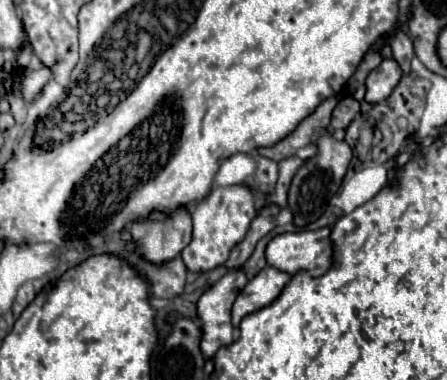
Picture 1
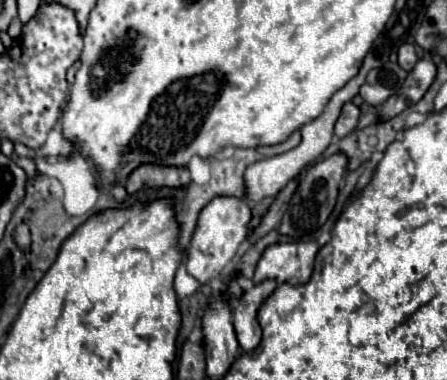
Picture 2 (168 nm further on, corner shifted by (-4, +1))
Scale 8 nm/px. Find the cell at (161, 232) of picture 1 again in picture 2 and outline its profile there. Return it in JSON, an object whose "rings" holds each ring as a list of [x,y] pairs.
{"rings":[[[140,165],[126,181],[126,191],[136,193],[144,185],[150,187],[182,187],[190,181],[188,167],[184,169],[160,169],[160,165]]]}

